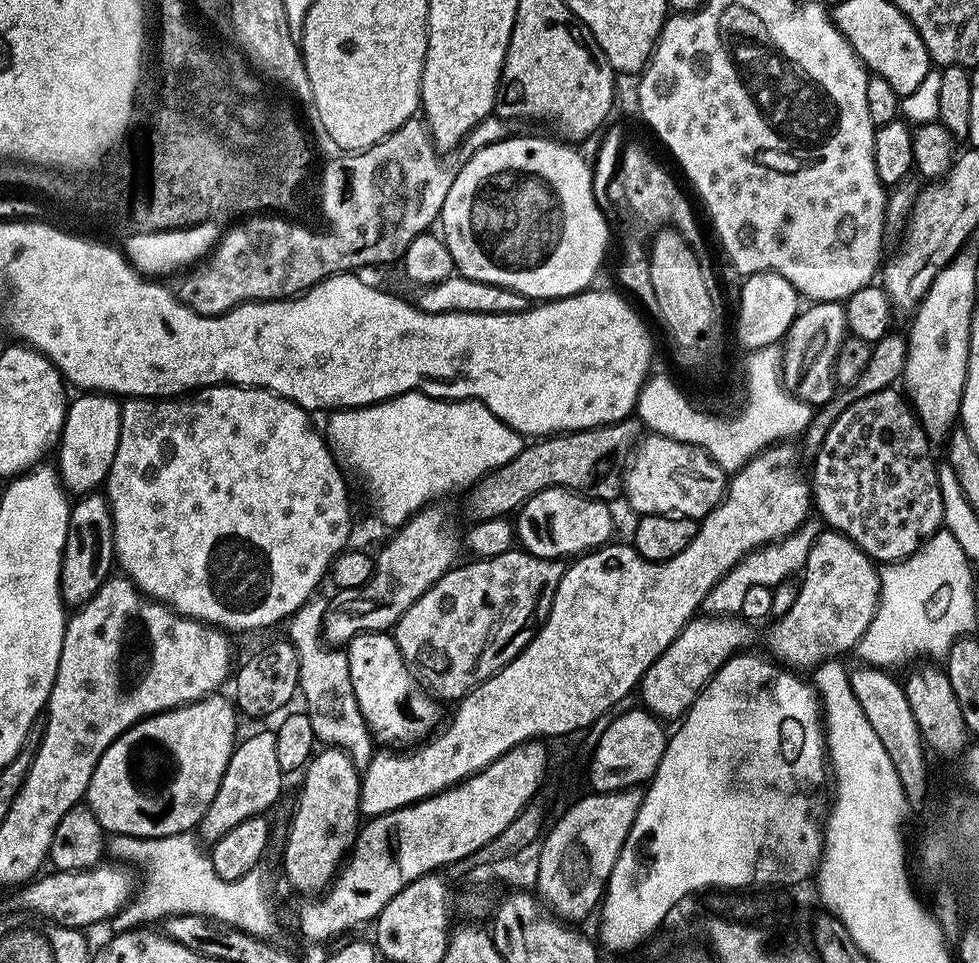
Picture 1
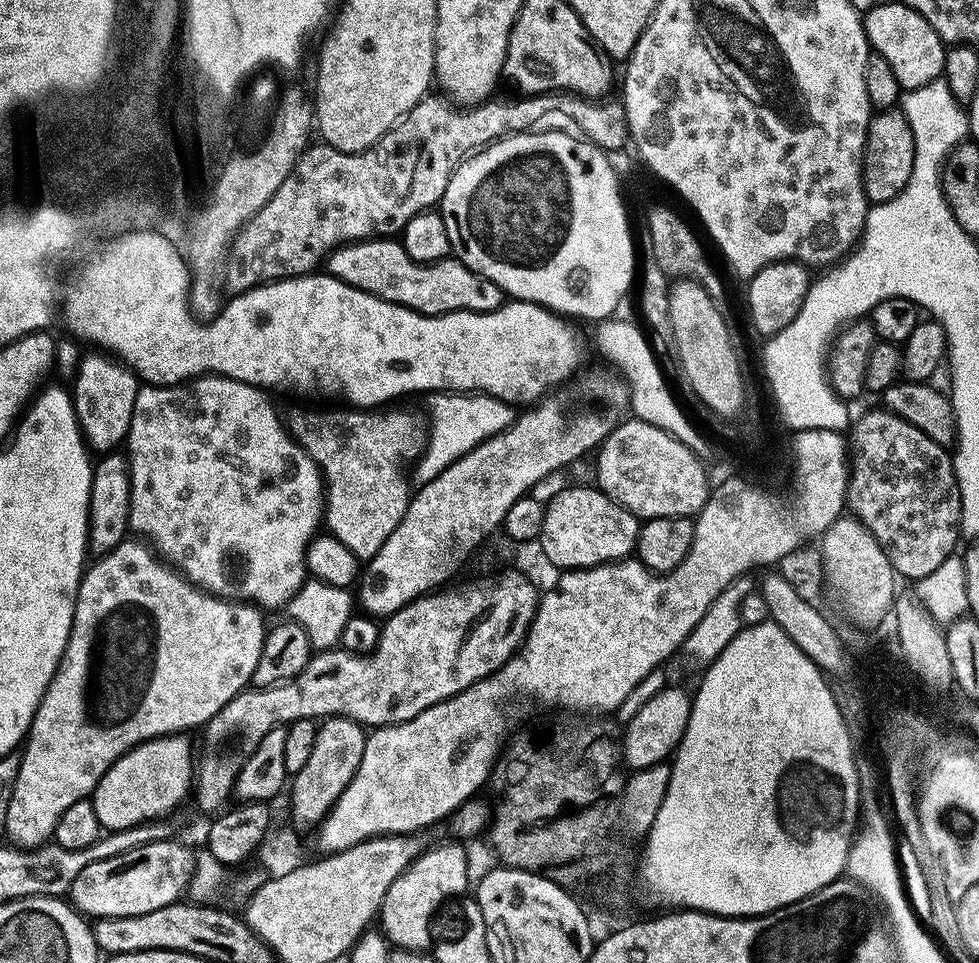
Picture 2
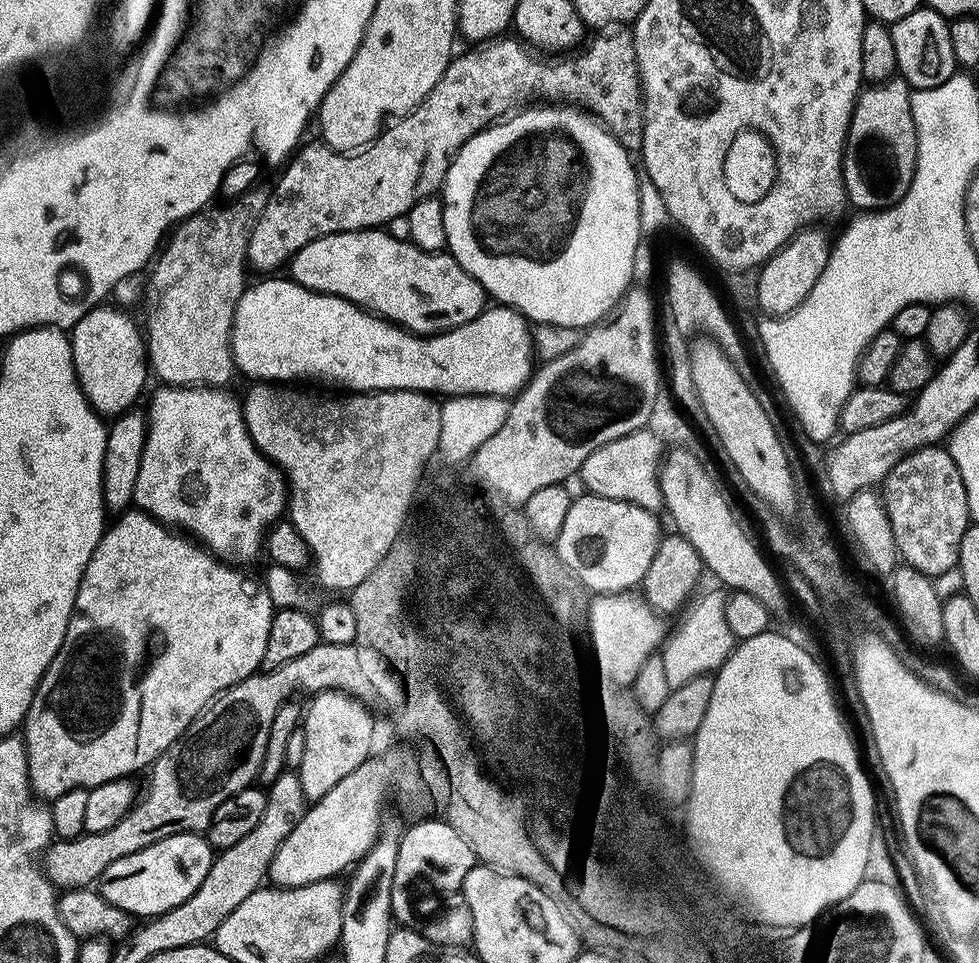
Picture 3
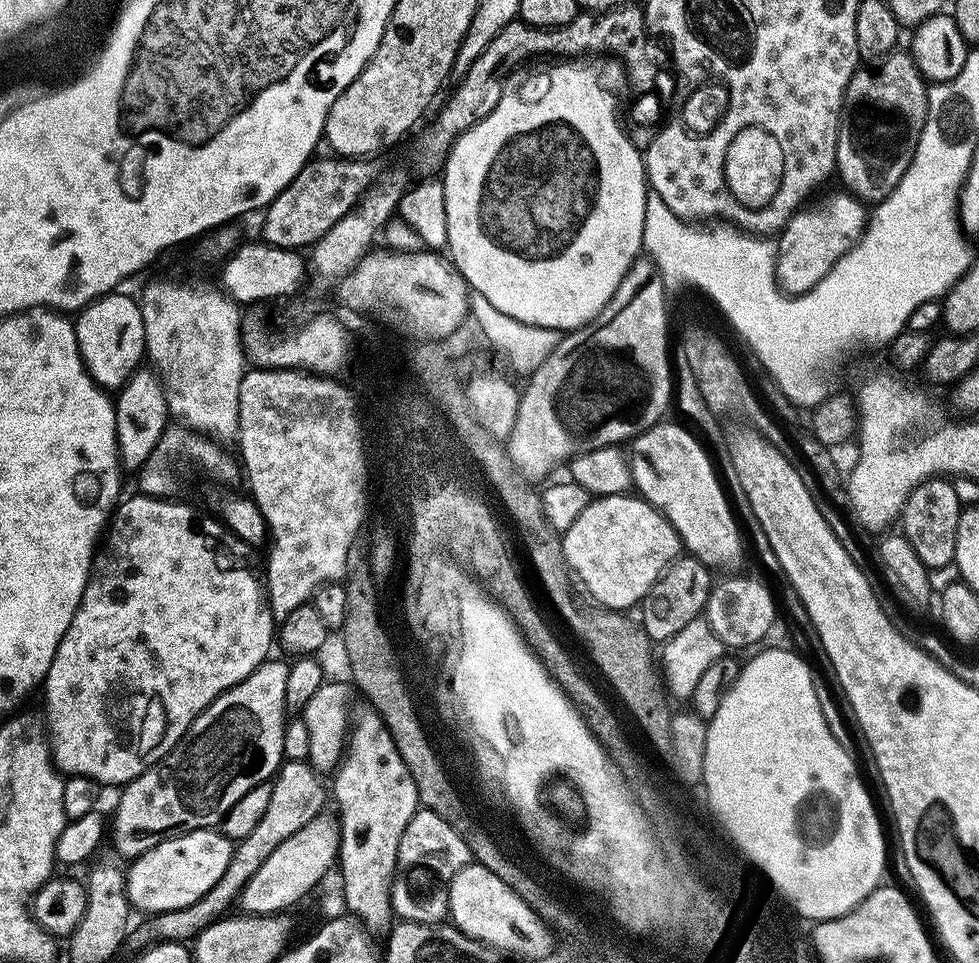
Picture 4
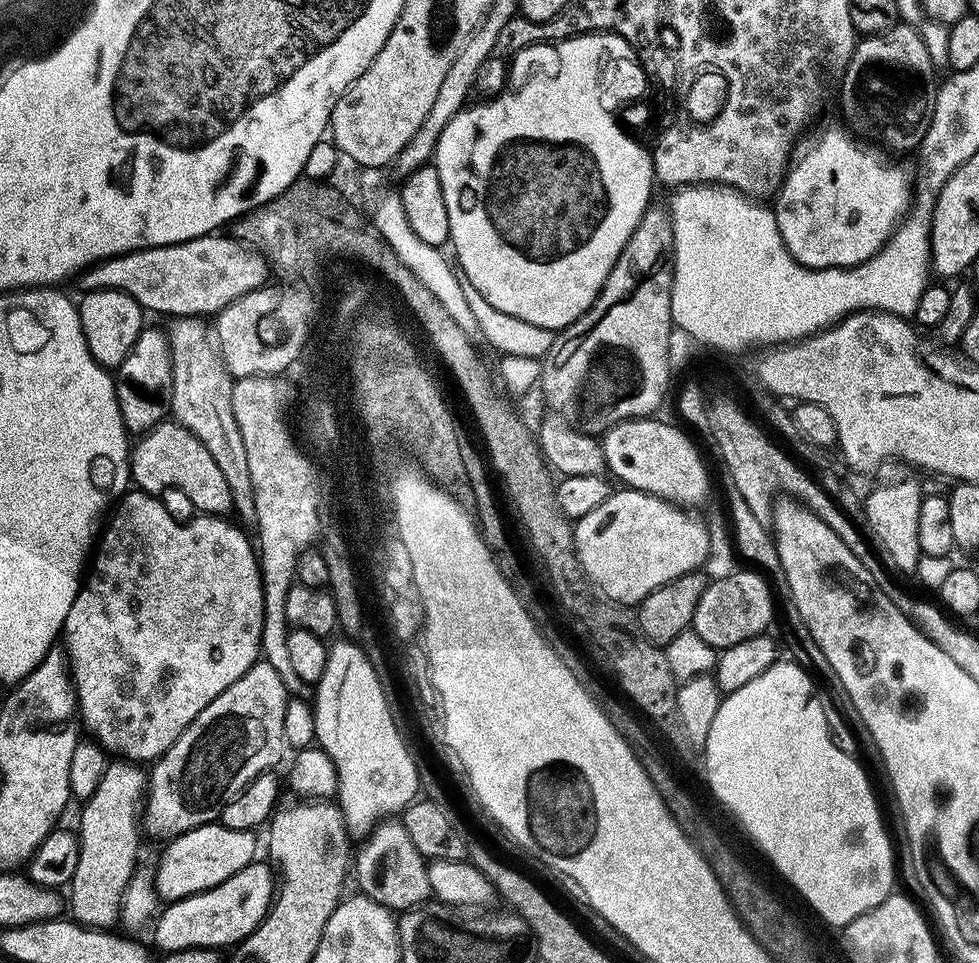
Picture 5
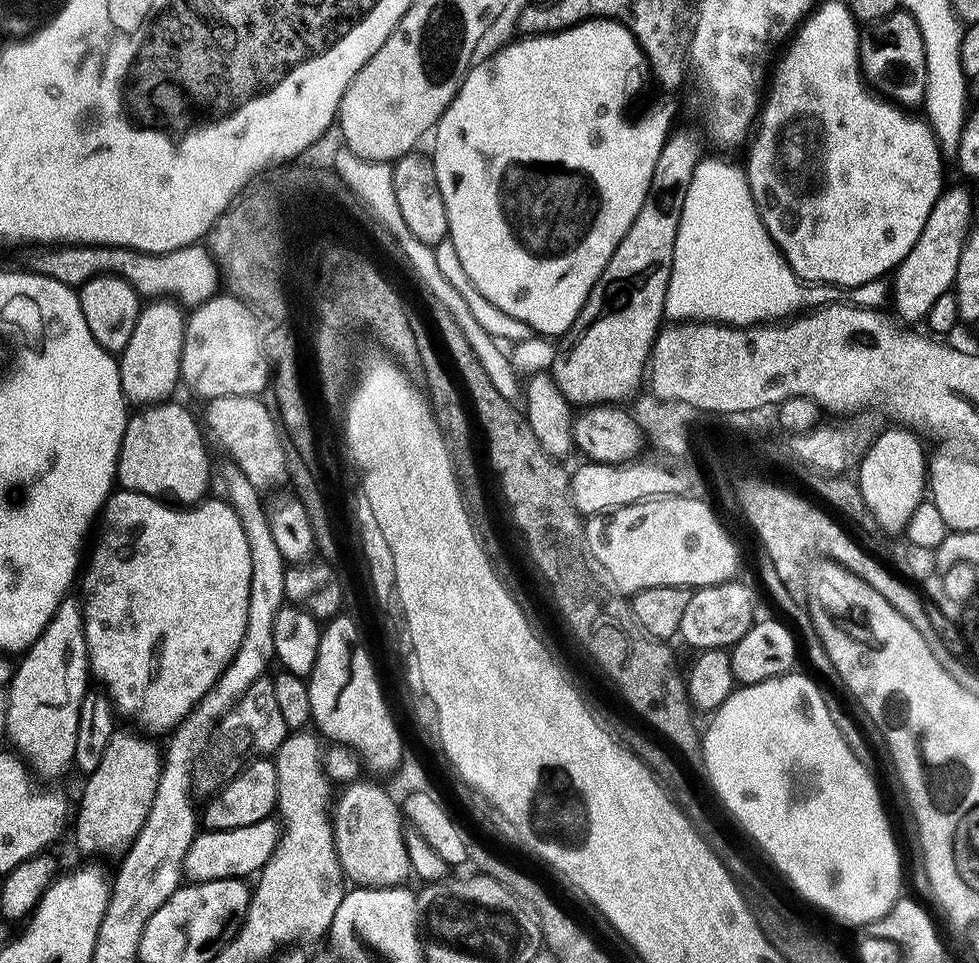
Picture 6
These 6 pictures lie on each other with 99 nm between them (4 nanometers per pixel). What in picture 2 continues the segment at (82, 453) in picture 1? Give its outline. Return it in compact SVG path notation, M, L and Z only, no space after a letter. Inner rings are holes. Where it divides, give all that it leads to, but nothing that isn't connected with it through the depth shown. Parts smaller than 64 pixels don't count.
M92 350L80 360L76 381L70 384L72 405L80 423L80 433L93 453L103 454L116 449L128 439L130 418L134 414L134 398L142 387L141 381L127 364L100 350Z

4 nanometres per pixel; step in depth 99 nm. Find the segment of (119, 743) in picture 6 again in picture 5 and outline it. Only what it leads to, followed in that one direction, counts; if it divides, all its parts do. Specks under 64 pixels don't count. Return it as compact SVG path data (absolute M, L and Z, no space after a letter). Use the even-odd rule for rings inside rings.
M116 758L109 763L98 790L83 801L78 837L78 866L70 883L71 919L93 930L108 930L120 918L128 883L138 871L136 855L142 841L142 805L146 795L146 772L139 763Z

